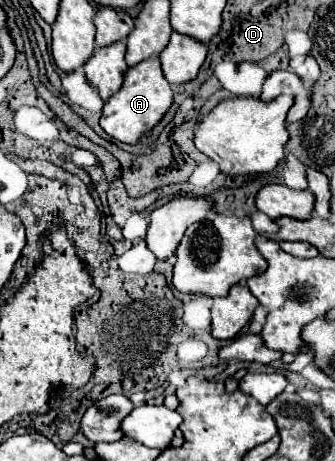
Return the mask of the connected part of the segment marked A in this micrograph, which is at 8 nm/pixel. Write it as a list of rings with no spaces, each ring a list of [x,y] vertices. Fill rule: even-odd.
[[[158,57],[146,59],[146,61],[134,65],[134,67],[130,67],[126,71],[122,89],[116,95],[112,95],[112,99],[108,99],[106,105],[104,105],[104,109],[102,109],[100,127],[110,137],[114,137],[116,141],[134,145],[144,135],[148,135],[154,129],[154,125],[158,125],[162,121],[162,117],[166,115],[166,111],[170,109],[170,105],[174,101],[172,95],[174,95],[172,87],[170,87],[170,83],[162,75]]]

